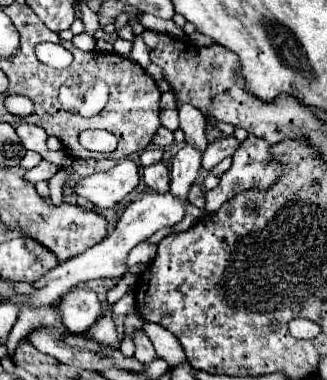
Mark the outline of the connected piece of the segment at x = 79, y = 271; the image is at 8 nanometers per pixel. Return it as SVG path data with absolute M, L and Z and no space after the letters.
M154 190L146 192L144 196L140 196L136 202L132 202L122 218L118 220L118 226L116 230L104 238L100 244L88 248L84 254L78 254L62 264L58 264L56 268L52 268L50 272L46 272L34 286L38 288L36 292L30 294L34 306L40 306L40 304L54 304L62 294L70 292L74 286L82 284L82 282L88 282L88 280L94 280L94 278L122 278L126 274L126 256L128 252L144 242L148 236L152 236L156 230L164 228L164 226L174 226L178 224L186 214L195 218L201 218L206 215L204 209L199 209L192 206L192 202L182 202L178 196L174 196L172 192L166 192L166 194L158 194Z

